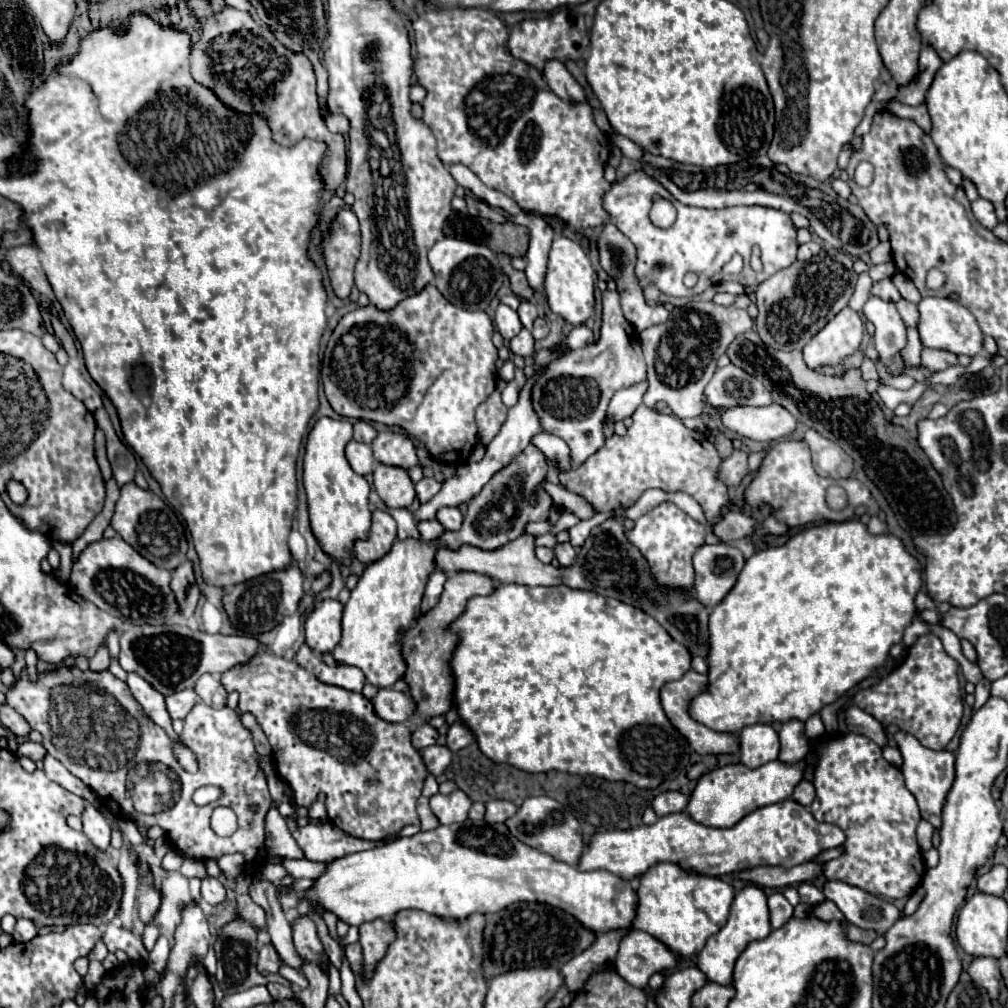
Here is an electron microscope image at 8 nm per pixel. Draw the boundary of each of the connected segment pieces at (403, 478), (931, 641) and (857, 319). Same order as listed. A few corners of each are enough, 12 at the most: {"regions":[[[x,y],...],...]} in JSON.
{"regions":[[[378,463],[374,487],[388,507],[416,497],[406,469]],[[934,633],[854,705],[940,751],[962,719],[958,663]],[[844,307],[804,347],[812,369],[862,345],[862,317]]]}

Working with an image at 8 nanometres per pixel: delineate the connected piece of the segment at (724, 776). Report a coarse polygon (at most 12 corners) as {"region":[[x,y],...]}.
{"region":[[804,761],[736,765],[698,779],[684,813],[734,827],[788,799]]}

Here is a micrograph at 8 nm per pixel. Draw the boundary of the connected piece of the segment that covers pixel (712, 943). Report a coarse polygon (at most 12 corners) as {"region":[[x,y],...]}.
{"region":[[746,885],[696,965],[730,985],[738,955],[772,929],[764,891]]}

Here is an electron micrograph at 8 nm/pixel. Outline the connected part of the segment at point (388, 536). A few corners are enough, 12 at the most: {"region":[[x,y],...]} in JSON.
{"region":[[372,511],[368,539],[354,541],[362,563],[382,559],[396,539],[388,511]]}

